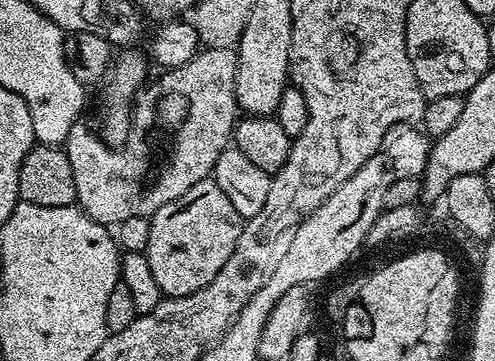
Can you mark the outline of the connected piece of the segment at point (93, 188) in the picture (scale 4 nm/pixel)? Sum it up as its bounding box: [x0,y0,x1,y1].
[66,49,238,228]

